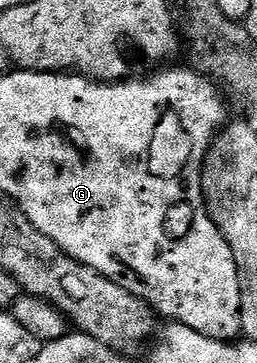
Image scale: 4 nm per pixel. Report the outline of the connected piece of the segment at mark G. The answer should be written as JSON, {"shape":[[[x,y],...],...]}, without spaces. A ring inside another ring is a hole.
{"shape":[[[160,68],[157,74],[152,74],[149,78],[129,77],[127,80],[114,82],[93,82],[90,86],[84,86],[83,82],[76,82],[76,90],[68,90],[68,94],[84,94],[84,98],[56,98],[56,90],[52,90],[52,122],[64,122],[64,130],[60,130],[60,134],[64,134],[64,142],[52,142],[52,146],[60,146],[60,150],[56,150],[56,154],[52,154],[52,158],[56,158],[56,162],[52,162],[52,170],[40,170],[40,178],[44,178],[44,182],[32,182],[32,186],[28,186],[28,182],[24,182],[24,186],[16,186],[16,190],[20,190],[20,194],[24,194],[24,198],[20,198],[17,206],[30,220],[30,224],[34,224],[34,228],[38,228],[38,232],[42,232],[42,236],[50,236],[50,240],[54,240],[54,244],[58,244],[58,248],[62,248],[62,252],[66,252],[74,260],[78,260],[84,266],[94,268],[94,272],[98,272],[102,276],[106,276],[110,280],[114,280],[114,284],[118,284],[122,288],[126,288],[132,294],[137,294],[143,302],[148,303],[161,319],[171,320],[173,322],[181,322],[186,328],[194,328],[194,332],[198,332],[207,338],[213,338],[219,342],[232,342],[241,337],[240,328],[240,281],[238,280],[238,268],[234,264],[234,252],[230,252],[230,244],[222,236],[222,232],[214,224],[214,220],[208,215],[208,203],[204,201],[204,189],[202,188],[202,172],[204,171],[204,158],[208,155],[208,150],[212,146],[212,139],[220,133],[222,127],[229,121],[230,115],[224,107],[224,102],[220,99],[217,83],[213,79],[203,75],[195,68],[189,70],[164,70],[168,68]]]}

